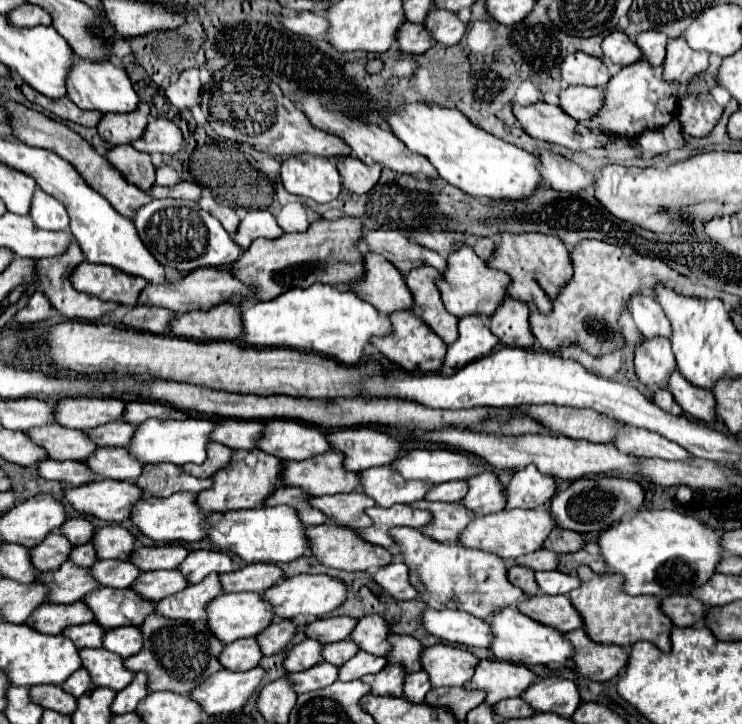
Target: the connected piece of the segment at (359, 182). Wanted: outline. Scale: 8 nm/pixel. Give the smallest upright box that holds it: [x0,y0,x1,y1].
[333,157,381,193]

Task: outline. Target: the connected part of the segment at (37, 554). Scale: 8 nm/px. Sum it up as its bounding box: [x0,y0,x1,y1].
[31,531,73,571]

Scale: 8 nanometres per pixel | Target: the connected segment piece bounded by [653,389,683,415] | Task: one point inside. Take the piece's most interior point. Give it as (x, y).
(663, 398)

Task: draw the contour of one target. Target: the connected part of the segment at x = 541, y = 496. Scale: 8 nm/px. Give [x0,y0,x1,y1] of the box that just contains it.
[507,465,557,509]

